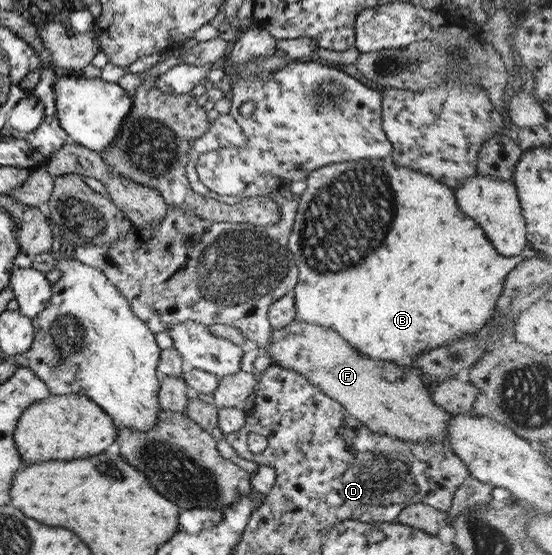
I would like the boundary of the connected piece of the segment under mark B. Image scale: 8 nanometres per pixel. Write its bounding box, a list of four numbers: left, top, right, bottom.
[287,158,525,370]

